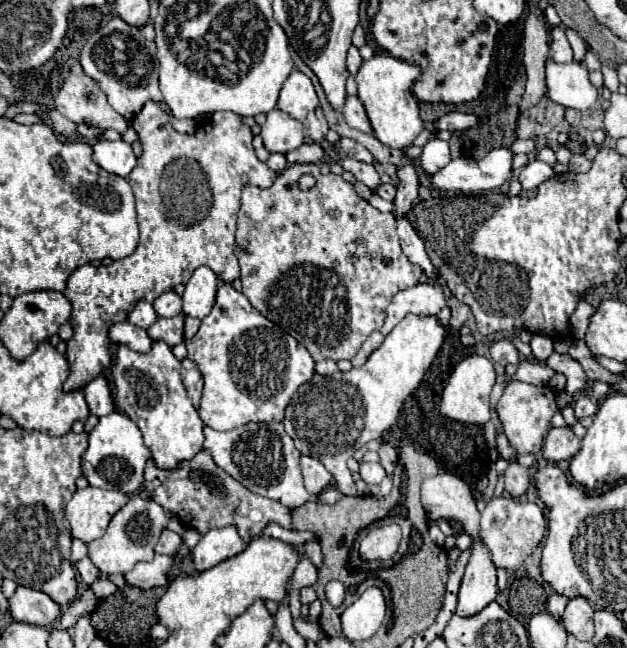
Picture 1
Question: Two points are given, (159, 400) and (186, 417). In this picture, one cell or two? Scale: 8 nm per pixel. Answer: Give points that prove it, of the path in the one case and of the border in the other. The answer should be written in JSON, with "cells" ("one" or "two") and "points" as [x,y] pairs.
{"cells":"one","points":[[171,410]]}

